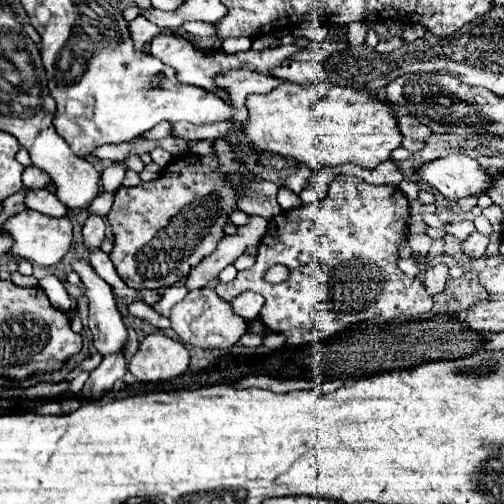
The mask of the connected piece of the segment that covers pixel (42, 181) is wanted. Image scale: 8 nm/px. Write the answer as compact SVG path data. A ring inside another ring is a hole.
M30 164L22 172L22 182L26 188L44 188L50 182L50 176L46 176L46 172L42 172L40 168Z

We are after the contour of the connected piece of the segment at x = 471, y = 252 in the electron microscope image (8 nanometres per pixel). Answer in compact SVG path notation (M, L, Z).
M472 232L464 242L462 242L462 252L468 256L468 258L482 258L484 252L488 248L488 236L480 234L480 232Z

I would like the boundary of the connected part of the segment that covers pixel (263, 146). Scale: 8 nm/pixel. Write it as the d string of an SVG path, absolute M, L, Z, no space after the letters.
M284 80L266 96L248 96L246 108L248 124L244 128L244 140L250 148L294 158L316 170L340 164L376 168L390 158L392 150L402 146L404 138L398 128L394 102L334 82L298 84Z

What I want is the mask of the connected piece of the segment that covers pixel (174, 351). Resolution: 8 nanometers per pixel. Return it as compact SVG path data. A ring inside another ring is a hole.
M156 332L142 340L128 368L140 382L164 382L184 374L188 358L188 350L182 342Z

